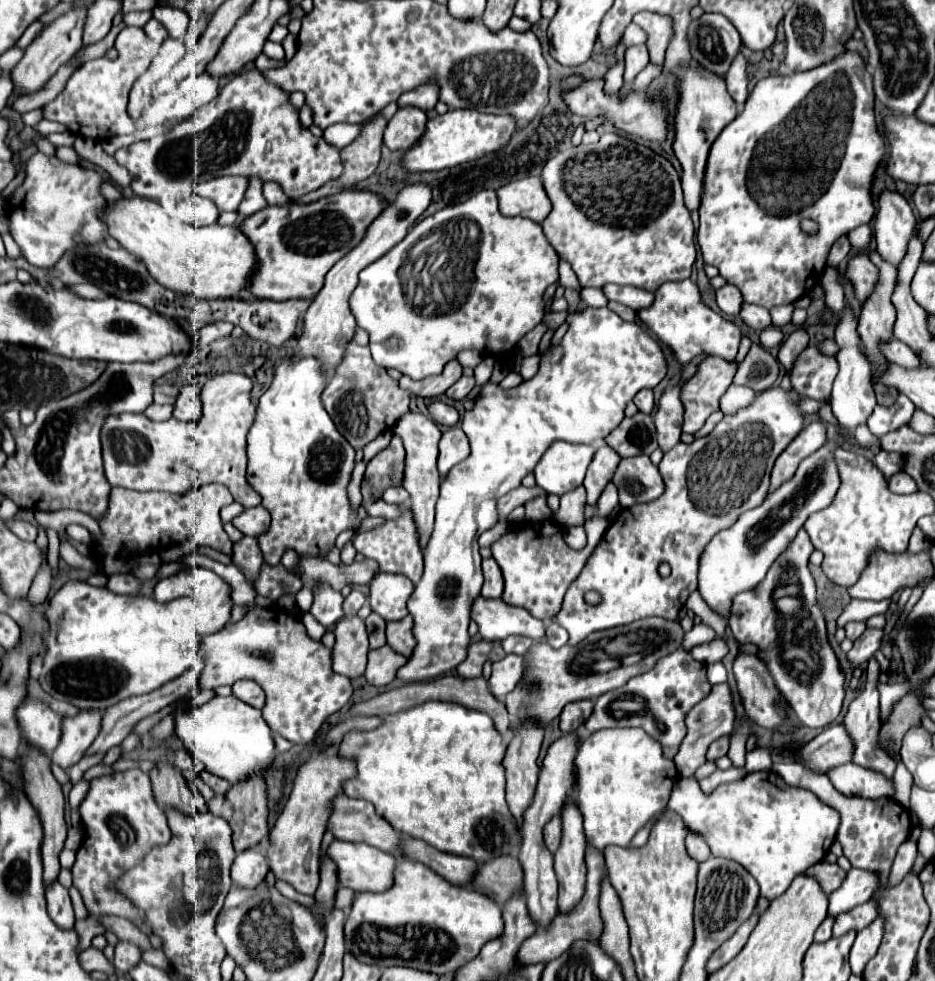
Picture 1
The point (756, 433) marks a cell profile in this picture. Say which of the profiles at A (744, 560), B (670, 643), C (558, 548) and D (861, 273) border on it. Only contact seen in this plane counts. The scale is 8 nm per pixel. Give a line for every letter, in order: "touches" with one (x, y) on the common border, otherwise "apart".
A: touches (719, 531)
B: touches (621, 625)
C: touches (581, 569)
D: apart

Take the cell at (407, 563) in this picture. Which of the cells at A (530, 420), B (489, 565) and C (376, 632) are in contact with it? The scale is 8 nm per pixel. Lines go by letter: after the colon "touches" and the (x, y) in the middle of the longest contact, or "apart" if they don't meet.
A: touches (423, 567)
B: apart
C: apart

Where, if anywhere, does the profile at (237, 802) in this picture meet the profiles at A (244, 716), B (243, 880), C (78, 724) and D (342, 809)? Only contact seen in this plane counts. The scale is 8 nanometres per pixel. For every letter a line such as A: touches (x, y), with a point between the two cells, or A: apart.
A: touches (247, 776)
B: touches (246, 849)
C: apart
D: apart

